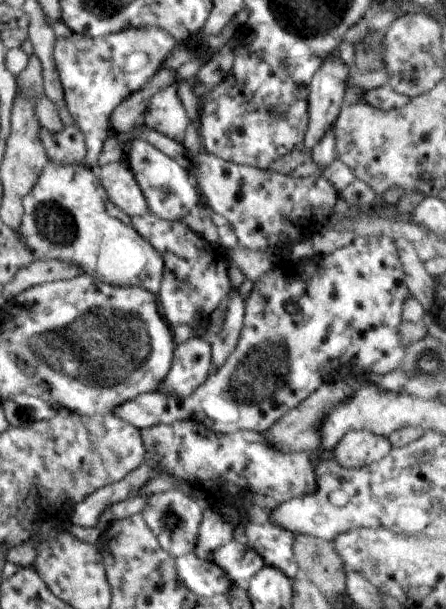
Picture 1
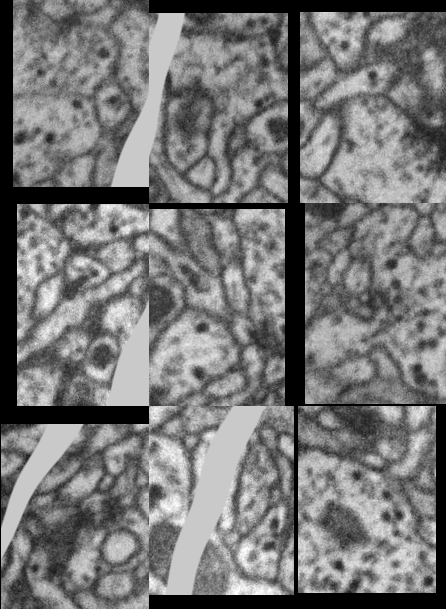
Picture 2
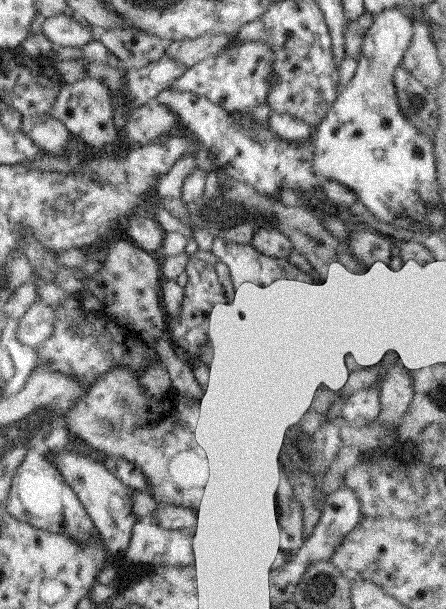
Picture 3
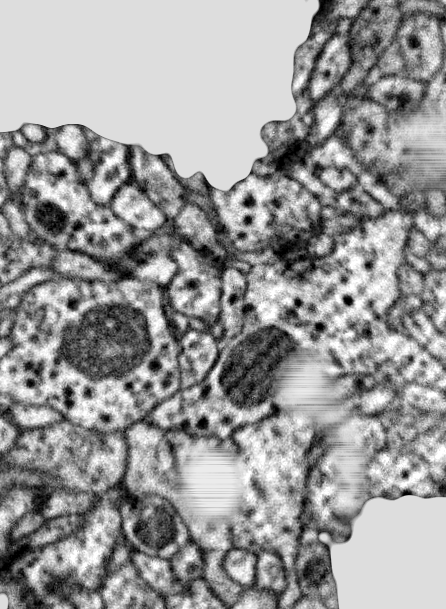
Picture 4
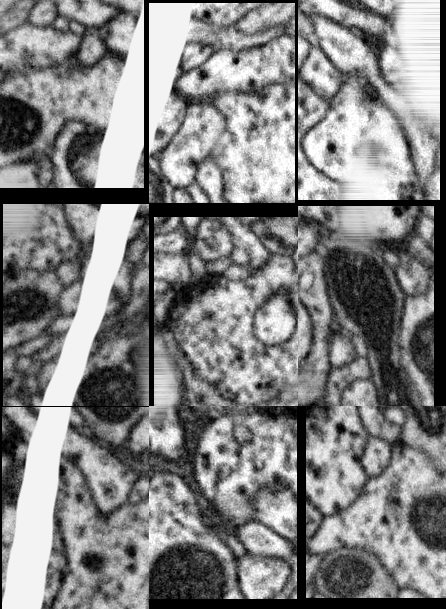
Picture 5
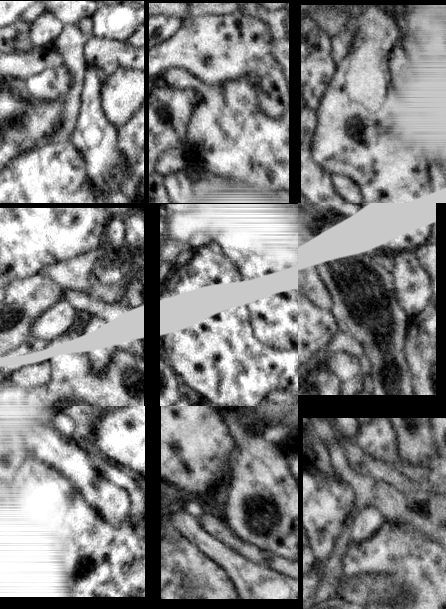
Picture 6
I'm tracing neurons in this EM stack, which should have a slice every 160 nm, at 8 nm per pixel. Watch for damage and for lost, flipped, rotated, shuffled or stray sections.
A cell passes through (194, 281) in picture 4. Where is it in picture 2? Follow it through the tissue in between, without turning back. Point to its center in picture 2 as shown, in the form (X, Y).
(259, 474)

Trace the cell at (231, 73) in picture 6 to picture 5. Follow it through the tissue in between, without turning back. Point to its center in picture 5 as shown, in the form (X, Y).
(286, 59)

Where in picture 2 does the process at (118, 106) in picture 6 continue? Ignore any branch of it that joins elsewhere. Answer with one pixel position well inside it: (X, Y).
(123, 317)

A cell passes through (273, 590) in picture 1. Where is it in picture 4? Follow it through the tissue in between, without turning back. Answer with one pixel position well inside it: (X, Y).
(271, 577)

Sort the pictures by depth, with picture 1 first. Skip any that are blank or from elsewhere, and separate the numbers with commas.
1, 4, 2, 3, 6, 5

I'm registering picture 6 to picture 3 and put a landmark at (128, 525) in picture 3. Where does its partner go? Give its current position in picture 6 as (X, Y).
(134, 525)

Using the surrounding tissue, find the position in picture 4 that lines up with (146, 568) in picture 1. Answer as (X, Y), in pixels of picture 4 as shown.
(135, 577)

